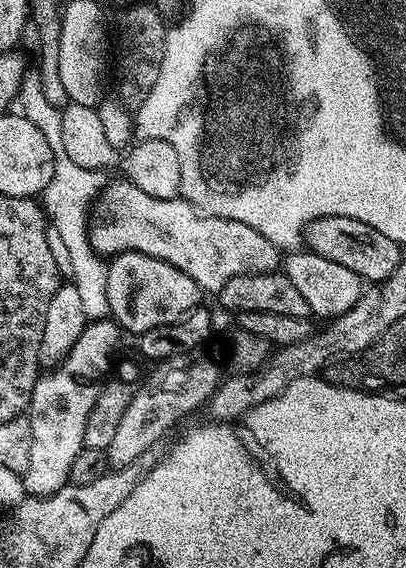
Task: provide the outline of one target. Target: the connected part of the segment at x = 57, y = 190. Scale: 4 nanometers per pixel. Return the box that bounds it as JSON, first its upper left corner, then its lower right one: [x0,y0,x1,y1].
[32,105,109,319]

